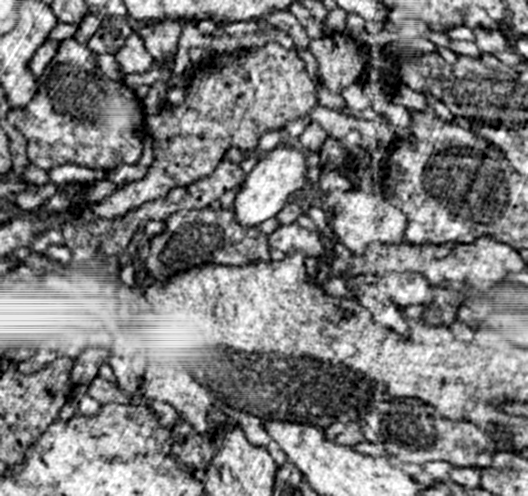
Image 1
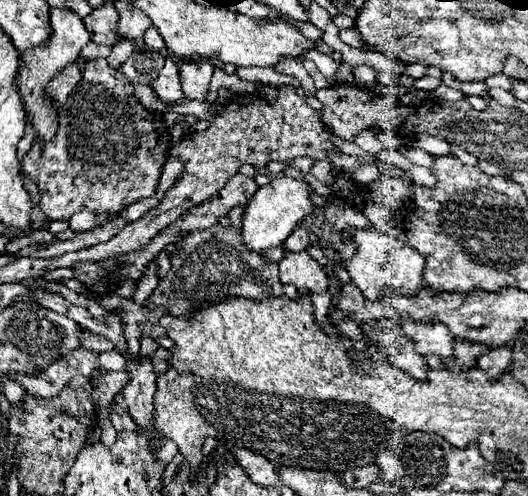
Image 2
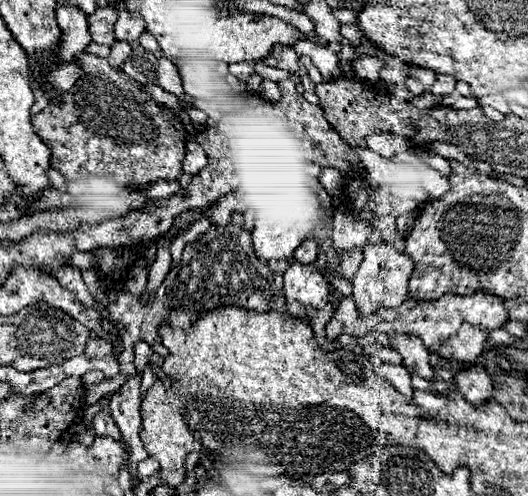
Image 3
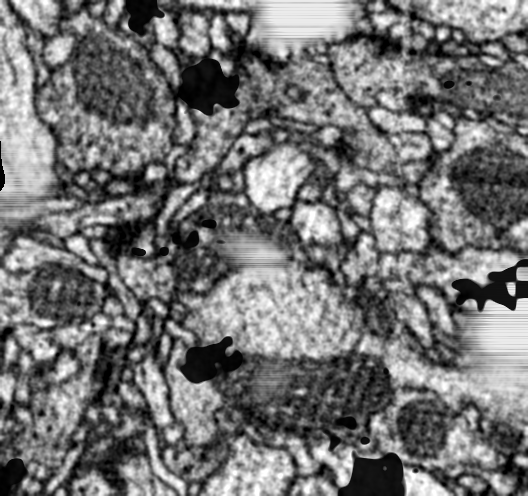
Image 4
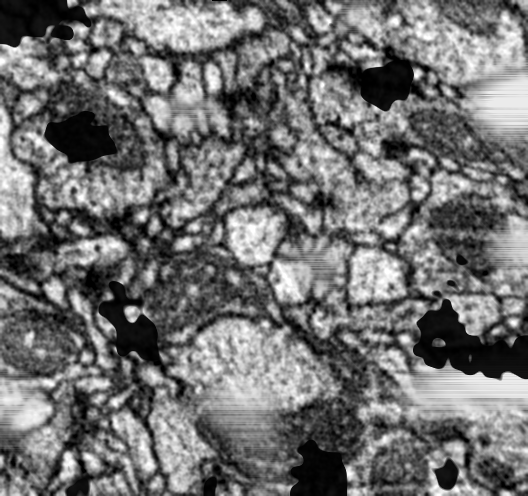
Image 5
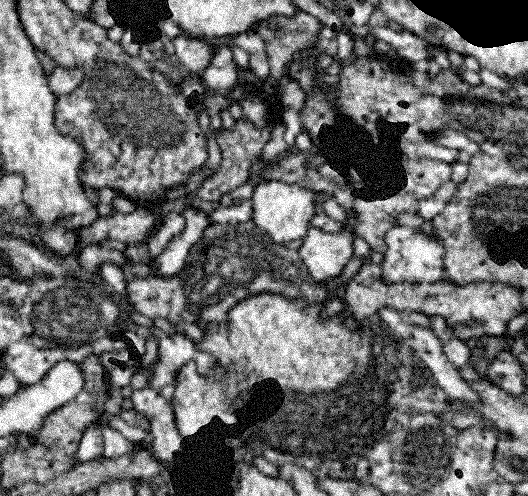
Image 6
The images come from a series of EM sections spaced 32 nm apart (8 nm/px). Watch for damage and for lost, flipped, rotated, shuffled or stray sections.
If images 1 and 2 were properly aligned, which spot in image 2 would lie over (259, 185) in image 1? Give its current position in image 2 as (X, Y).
(270, 205)

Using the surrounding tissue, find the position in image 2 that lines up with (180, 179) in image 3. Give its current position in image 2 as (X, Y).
(157, 197)

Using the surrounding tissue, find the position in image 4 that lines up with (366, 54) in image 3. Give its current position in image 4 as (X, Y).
(380, 12)

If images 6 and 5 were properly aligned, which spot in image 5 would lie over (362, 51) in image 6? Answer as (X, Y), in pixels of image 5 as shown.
(325, 63)

